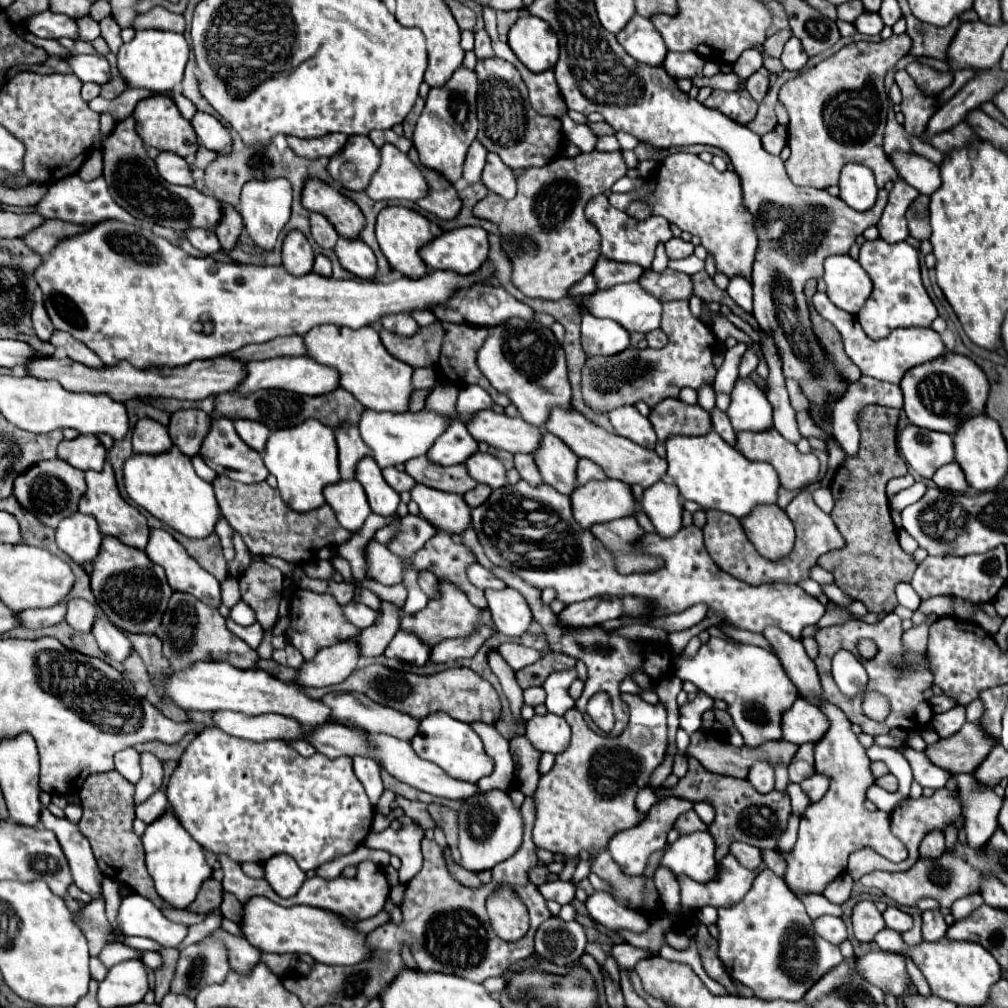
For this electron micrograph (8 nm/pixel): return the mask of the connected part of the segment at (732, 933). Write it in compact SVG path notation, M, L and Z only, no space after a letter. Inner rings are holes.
M770 868L756 876L752 888L736 906L718 910L716 926L720 930L718 956L726 972L732 980L752 988L754 996L762 1000L802 1000L808 986L842 962L840 948L814 932L798 896Z

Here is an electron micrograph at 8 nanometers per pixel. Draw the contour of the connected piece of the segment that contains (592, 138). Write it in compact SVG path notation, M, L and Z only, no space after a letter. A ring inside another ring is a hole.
M568 114L562 116L562 124L564 124L564 132L568 136L568 140L572 144L576 144L582 152L592 152L594 150L594 142L596 142L596 134L586 126L586 124L576 124L568 118Z

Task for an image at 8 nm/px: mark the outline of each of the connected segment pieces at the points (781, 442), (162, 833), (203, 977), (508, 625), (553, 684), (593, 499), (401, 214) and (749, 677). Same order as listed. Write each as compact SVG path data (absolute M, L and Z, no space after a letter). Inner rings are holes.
M774 428L766 432L738 432L738 442L736 448L750 460L758 462L770 462L774 470L778 472L780 486L786 490L800 490L812 482L816 482L820 474L820 462L814 454L800 454L798 448L792 442L786 442Z
M170 810L146 826L142 844L146 850L146 866L156 884L156 892L174 908L186 908L196 898L202 882L212 874L212 868L204 860L202 846L188 834L186 828L180 826L178 818Z
M196 942L180 952L170 992L196 998L204 986L224 982L228 972L228 956L220 942Z
M484 590L488 610L492 612L492 620L498 632L506 636L522 636L528 630L532 620L532 612L524 600L524 596L514 590Z
M576 668L554 672L554 674L550 674L550 678L546 678L546 684L542 684L542 688L546 690L548 712L562 716L566 710L574 708L574 700L568 700L568 686L574 680L578 680Z
M614 478L578 486L570 498L574 518L584 528L590 528L596 522L610 522L630 516L636 506L632 486L626 486L626 482L618 482Z
M388 206L386 210L382 210L378 214L376 236L378 236L378 244L380 244L382 254L388 258L388 262L394 270L402 272L408 278L426 276L428 266L420 258L420 248L424 244L430 244L434 240L434 236L430 232L430 222L422 214L418 214L416 210L404 208L404 206Z
M710 638L706 644L701 646L696 656L688 658L684 656L682 651L677 655L677 658L675 674L678 678L696 684L704 694L708 694L714 700L728 702L728 712L732 716L736 716L736 724L738 724L736 728L744 736L744 744L758 746L766 740L780 740L782 738L780 716L786 708L792 706L792 702L798 696L798 690L790 682L786 672L782 670L778 658L770 650L764 650L758 646L748 646L748 644L730 644L730 642L720 640L720 638Z

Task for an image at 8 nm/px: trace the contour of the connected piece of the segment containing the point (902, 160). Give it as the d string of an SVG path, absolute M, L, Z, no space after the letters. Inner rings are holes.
M894 150L890 154L890 162L896 168L898 176L910 186L914 186L920 194L930 196L940 186L938 166L936 164L932 166L932 162L924 156L918 156L914 152Z

